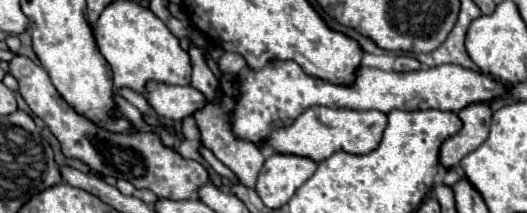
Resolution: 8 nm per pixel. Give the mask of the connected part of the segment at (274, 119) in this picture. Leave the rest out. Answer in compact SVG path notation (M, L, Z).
M269 61L263 69L253 71L245 69L237 75L239 97L235 99L235 111L229 119L233 135L251 141L259 149L269 139L271 131L277 127L291 125L305 109L313 105L331 107L331 109L377 109L389 113L393 109L417 111L417 109L441 109L441 111L461 111L471 103L491 103L507 95L503 83L495 81L489 75L459 69L459 65L437 65L429 69L395 73L381 71L375 67L359 67L355 71L353 85L333 85L319 77L307 75L295 61Z

